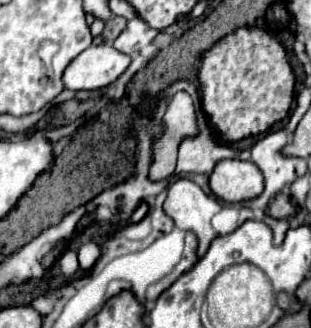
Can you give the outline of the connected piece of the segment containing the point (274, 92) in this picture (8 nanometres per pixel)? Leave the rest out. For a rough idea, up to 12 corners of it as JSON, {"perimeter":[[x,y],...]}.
{"perimeter":[[245,26],[203,54],[203,110],[227,142],[293,102],[283,46]]}

